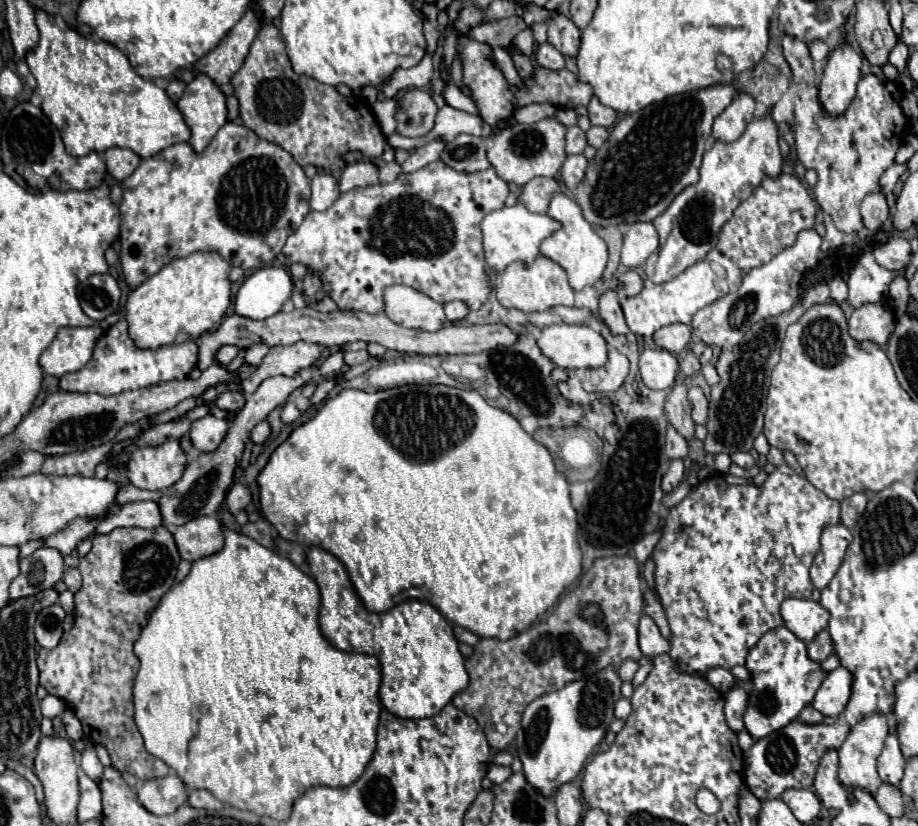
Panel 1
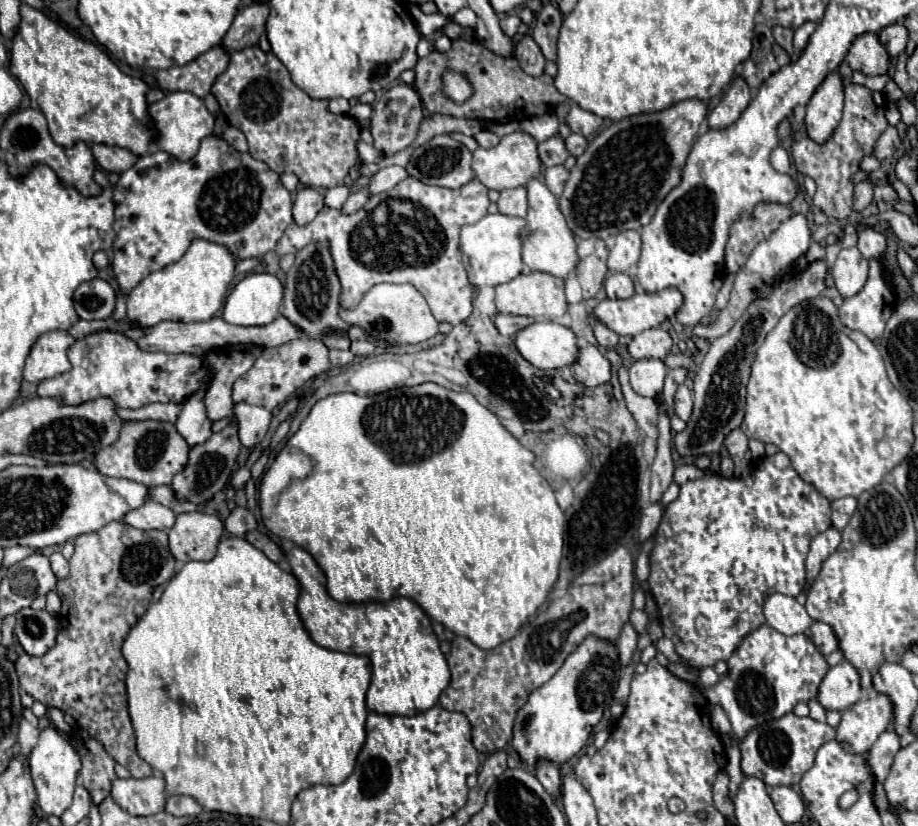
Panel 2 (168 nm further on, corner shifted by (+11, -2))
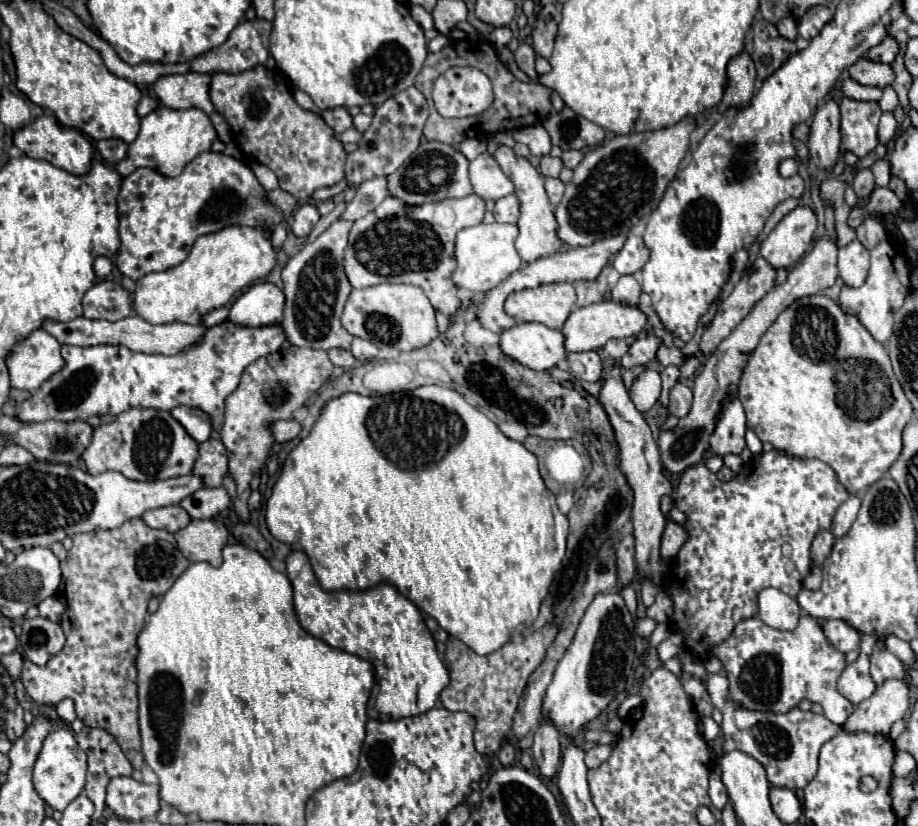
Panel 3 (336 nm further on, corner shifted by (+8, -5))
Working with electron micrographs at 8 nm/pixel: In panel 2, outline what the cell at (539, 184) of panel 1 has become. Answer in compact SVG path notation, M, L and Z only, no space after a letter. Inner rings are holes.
M515 187L515 189L501 191L501 197L499 197L497 205L499 205L499 213L525 217L527 215L527 189L525 187Z

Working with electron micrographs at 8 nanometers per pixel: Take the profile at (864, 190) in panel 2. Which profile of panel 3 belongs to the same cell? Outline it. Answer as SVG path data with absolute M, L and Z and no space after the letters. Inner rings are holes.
M862 168L856 172L854 180L852 180L852 188L856 190L856 196L870 196L874 190L874 176L870 172L870 168Z

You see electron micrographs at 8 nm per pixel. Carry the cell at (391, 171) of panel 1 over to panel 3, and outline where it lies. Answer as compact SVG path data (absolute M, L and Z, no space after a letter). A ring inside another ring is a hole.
M336 220L324 234L320 234L314 242L308 242L282 270L284 282L284 316L282 326L286 330L288 342L294 346L308 348L344 348L350 350L352 336L340 324L340 316L344 304L350 296L350 282L344 274L344 250L348 244L348 232L352 222Z

